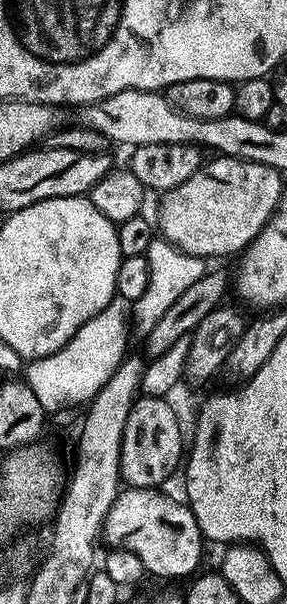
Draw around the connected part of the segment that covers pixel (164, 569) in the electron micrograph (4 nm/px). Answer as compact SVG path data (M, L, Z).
M149 487L119 490L112 509L106 515L104 539L110 545L119 545L136 553L149 574L151 571L162 579L185 580L199 570L197 567L202 563L204 536L189 506L181 498L173 499L162 493Z

